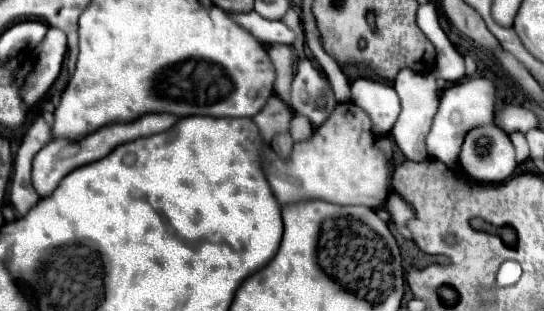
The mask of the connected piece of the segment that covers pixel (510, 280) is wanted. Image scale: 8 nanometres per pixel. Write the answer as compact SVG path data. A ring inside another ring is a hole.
M505 260L501 262L499 270L497 270L497 276L495 276L495 286L497 288L507 288L507 286L513 286L521 280L523 276L523 266L515 260Z

